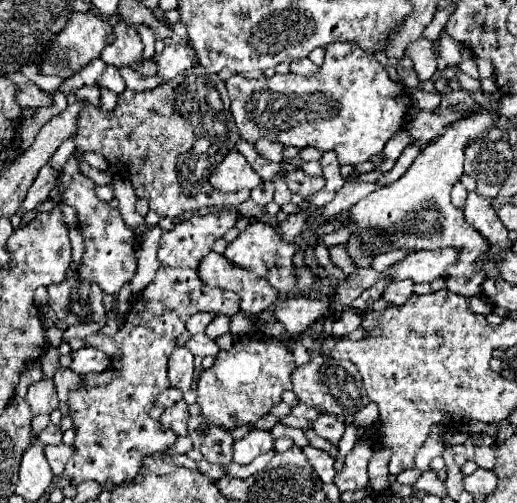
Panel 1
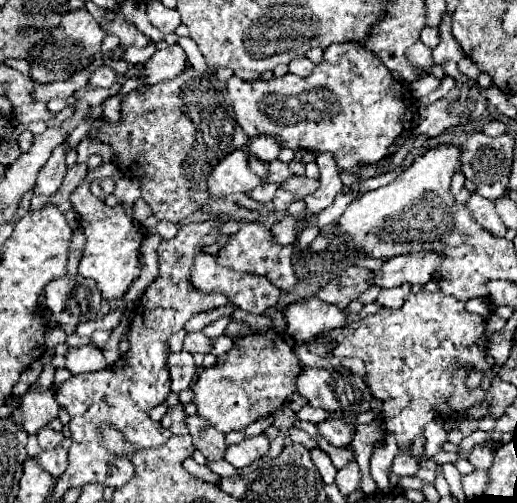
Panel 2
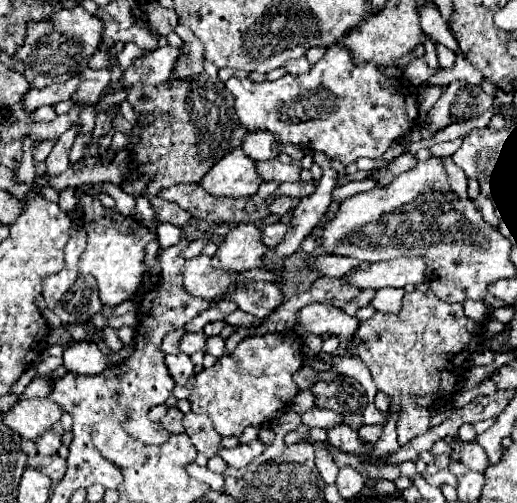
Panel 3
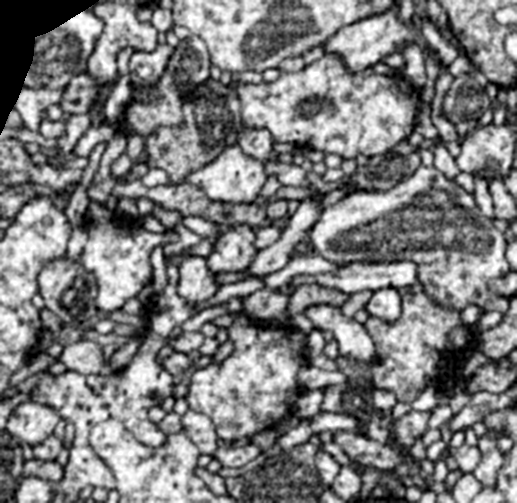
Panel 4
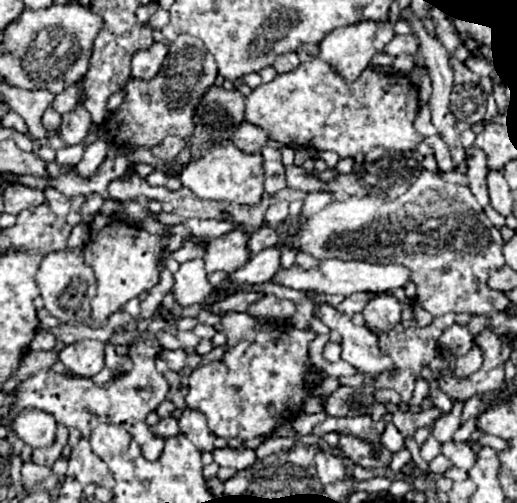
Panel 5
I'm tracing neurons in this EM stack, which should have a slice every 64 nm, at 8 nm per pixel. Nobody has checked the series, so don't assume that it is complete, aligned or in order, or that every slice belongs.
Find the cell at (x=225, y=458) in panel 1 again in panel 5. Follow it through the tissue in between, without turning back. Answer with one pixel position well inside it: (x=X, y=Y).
(x=193, y=424)

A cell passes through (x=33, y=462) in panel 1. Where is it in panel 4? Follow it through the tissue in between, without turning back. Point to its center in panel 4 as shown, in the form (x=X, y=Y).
(x=33, y=496)

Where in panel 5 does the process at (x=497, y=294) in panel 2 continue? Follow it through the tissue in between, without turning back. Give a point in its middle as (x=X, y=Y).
(x=503, y=280)

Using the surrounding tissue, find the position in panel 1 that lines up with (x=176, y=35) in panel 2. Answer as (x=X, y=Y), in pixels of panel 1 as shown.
(x=176, y=35)

